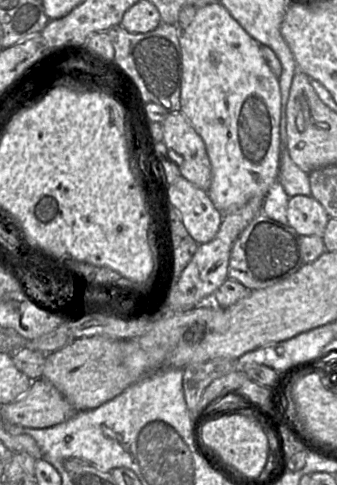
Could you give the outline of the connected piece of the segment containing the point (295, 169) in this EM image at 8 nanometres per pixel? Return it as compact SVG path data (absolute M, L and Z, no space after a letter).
M287 134L280 135L280 140L286 140L286 146L281 151L278 182L289 198L296 195L311 196L308 174L303 172L289 156Z

